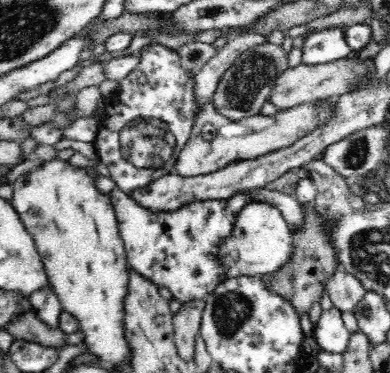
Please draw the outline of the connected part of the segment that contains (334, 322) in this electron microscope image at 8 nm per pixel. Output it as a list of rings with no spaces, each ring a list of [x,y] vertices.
[[[333,306],[323,311],[321,318],[314,323],[313,339],[320,351],[342,355],[347,350],[351,333],[345,329],[341,313]]]

